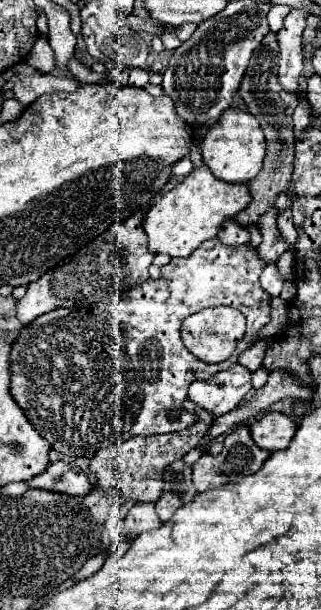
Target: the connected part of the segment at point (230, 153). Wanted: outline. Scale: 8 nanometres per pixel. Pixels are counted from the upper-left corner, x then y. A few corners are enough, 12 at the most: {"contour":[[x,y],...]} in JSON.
{"contour":[[225,109],[201,143],[217,179],[249,183],[265,137],[243,109]]}

